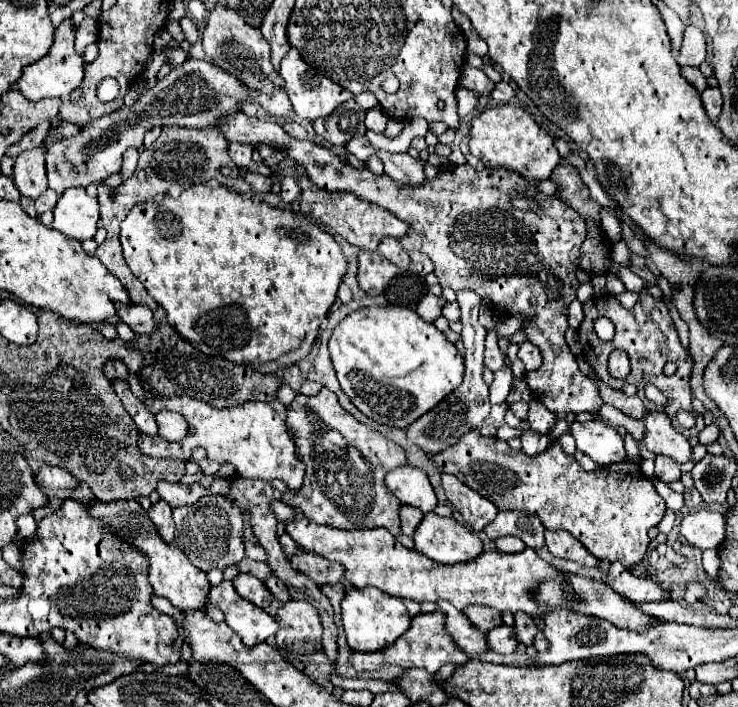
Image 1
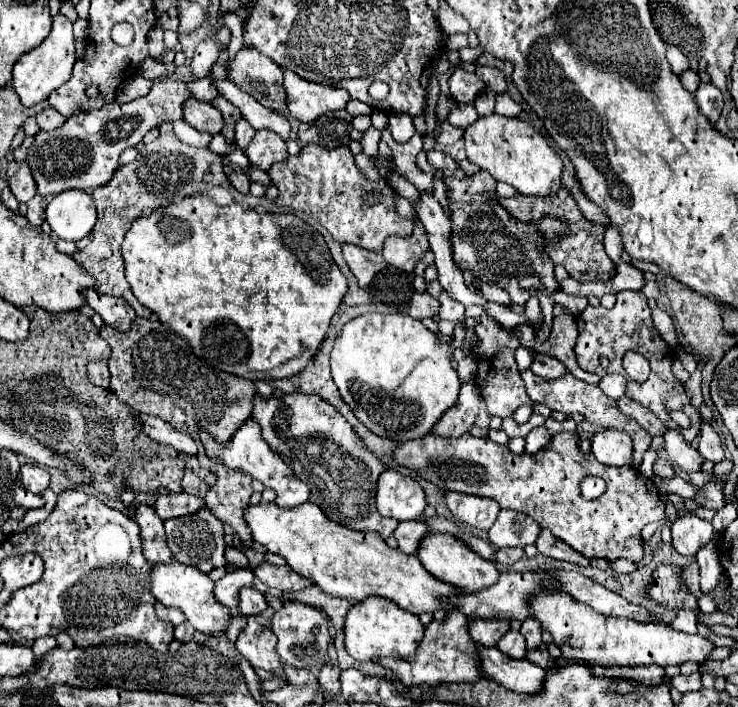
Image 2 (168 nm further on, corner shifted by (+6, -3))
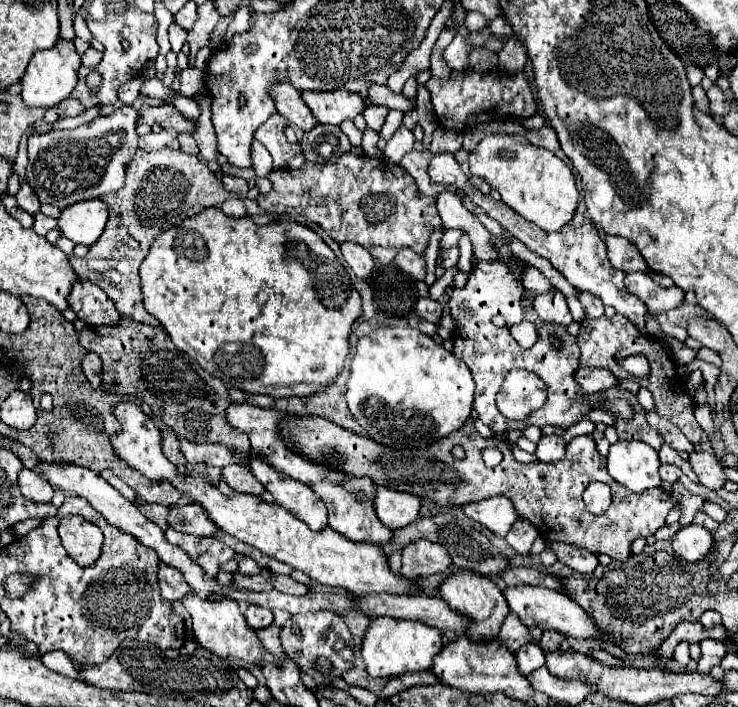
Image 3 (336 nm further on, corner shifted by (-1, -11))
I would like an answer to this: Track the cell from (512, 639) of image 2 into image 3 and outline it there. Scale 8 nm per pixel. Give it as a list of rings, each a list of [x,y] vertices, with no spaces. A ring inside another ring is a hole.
[[[536,643],[522,645],[522,647],[516,651],[516,661],[518,661],[518,669],[520,669],[524,675],[530,675],[532,671],[536,671],[538,667],[544,665],[544,651],[542,651],[540,645],[536,645]]]

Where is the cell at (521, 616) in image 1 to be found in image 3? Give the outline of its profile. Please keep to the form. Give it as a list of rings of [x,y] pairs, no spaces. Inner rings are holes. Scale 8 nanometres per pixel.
[[[546,631],[544,637],[542,637],[542,641],[540,641],[540,647],[542,647],[544,651],[552,651],[552,649],[556,649],[564,639],[566,639],[566,635],[562,635],[562,633],[558,633],[558,631]]]

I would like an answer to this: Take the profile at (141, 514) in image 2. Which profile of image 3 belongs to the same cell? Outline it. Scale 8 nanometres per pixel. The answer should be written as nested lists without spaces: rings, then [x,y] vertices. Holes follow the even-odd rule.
[[[160,563],[158,583],[160,583],[162,597],[168,601],[180,601],[182,597],[186,597],[190,593],[190,587],[182,579],[182,575],[178,575],[178,571],[174,571],[172,567],[166,567],[164,563]]]

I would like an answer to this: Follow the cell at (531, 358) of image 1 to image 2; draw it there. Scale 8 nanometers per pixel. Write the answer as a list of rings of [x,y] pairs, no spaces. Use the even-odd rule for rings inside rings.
[[[529,349],[531,355],[533,355],[533,363],[531,363],[531,371],[543,379],[555,379],[555,377],[561,377],[561,373],[567,373],[569,369],[555,357],[551,355],[545,355],[545,353],[539,353],[535,349]]]

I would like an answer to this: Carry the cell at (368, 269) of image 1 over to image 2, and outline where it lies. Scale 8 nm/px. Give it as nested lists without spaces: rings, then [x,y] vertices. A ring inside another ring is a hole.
[[[343,245],[343,255],[351,273],[357,277],[357,283],[361,289],[367,289],[373,277],[387,267],[381,253],[371,253],[355,245]]]

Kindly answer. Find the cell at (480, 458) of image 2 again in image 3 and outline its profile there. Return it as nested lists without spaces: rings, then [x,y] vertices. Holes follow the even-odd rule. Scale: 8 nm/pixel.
[[[318,415],[294,417],[296,419],[290,419],[290,423],[282,425],[282,437],[286,439],[286,447],[290,447],[290,451],[298,451],[298,455],[310,459],[312,463],[326,465],[348,477],[370,477],[374,485],[384,485],[394,491],[426,497],[432,499],[436,505],[446,507],[482,501],[492,495],[506,495],[514,503],[518,515],[528,519],[538,529],[544,541],[572,543],[596,555],[606,553],[616,561],[626,561],[630,557],[630,545],[634,539],[654,535],[664,525],[670,509],[678,503],[678,499],[664,489],[650,489],[638,495],[626,491],[626,487],[618,487],[618,483],[614,483],[614,479],[608,475],[606,457],[598,453],[592,435],[572,439],[562,461],[536,461],[526,465],[514,459],[512,447],[504,439],[484,439],[480,433],[474,431],[472,423],[466,423],[462,429],[424,449],[394,451],[370,437],[360,437]],[[454,445],[464,447],[466,459],[458,461],[452,457],[450,451]],[[490,445],[498,447],[504,455],[502,463],[494,469],[488,469],[482,461],[482,449]],[[592,481],[602,481],[612,489],[612,505],[598,517],[588,513],[582,501],[582,493]]]

